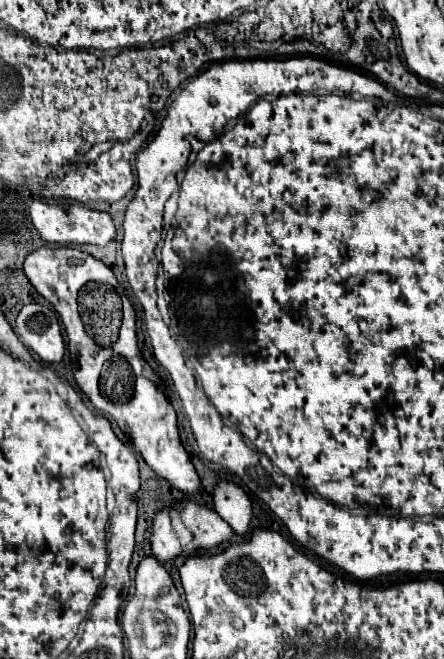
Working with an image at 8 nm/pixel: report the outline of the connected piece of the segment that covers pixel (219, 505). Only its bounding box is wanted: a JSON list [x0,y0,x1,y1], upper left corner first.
[213,480,251,536]

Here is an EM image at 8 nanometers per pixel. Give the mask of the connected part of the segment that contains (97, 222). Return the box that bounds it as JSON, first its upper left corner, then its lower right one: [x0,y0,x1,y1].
[29,200,115,248]

